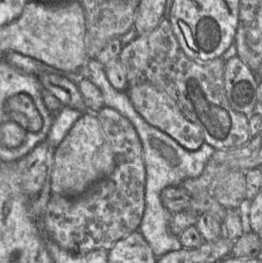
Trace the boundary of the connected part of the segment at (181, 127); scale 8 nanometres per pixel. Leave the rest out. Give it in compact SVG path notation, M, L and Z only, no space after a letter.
M142 83L128 87L126 93L147 123L168 134L183 148L196 151L205 142L201 129L182 115L165 92Z

